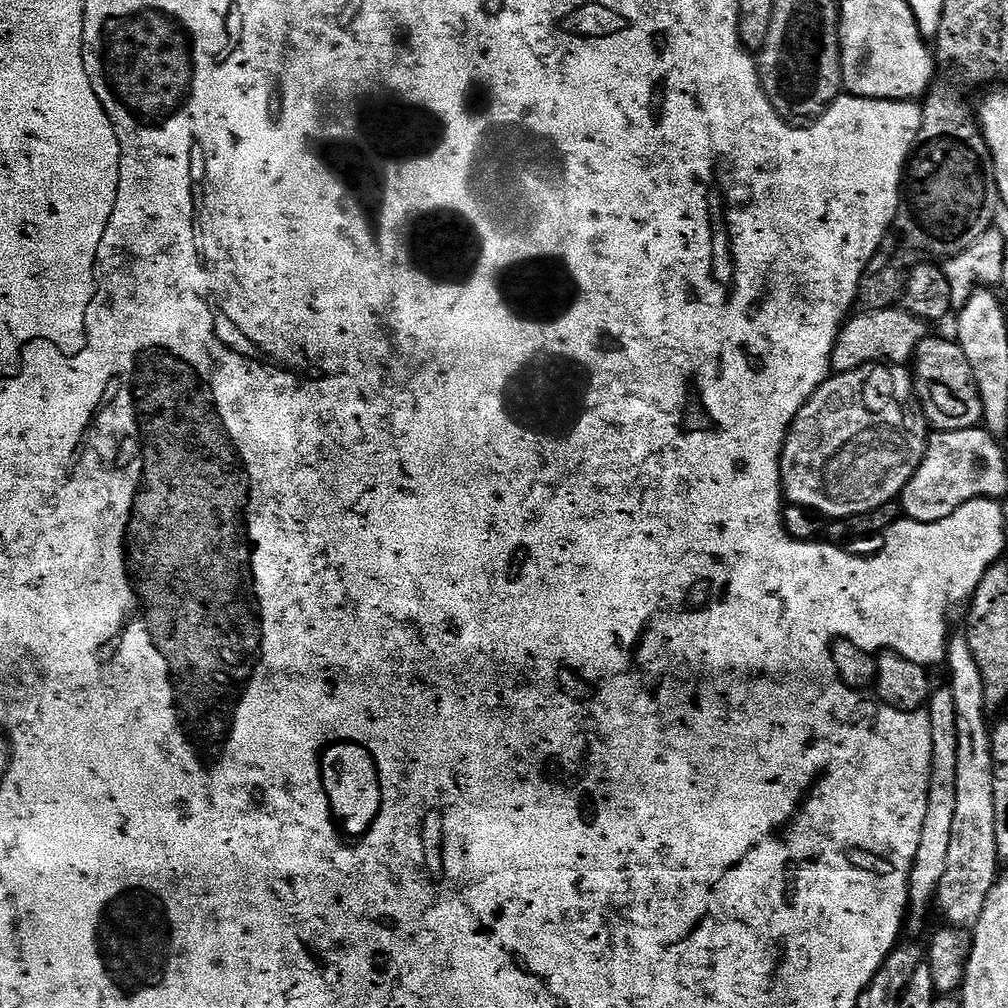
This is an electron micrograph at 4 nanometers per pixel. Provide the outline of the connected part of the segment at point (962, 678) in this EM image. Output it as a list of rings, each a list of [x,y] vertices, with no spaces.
[[[953,635],[948,642],[948,655],[946,665],[952,675],[950,687],[954,694],[955,713],[957,714],[957,802],[955,803],[955,815],[953,830],[950,833],[949,852],[946,854],[945,873],[938,891],[938,908],[944,911],[944,916],[951,927],[961,930],[975,929],[978,918],[982,918],[982,906],[986,906],[986,898],[990,898],[990,890],[996,885],[998,871],[996,864],[1001,863],[998,847],[995,846],[994,836],[994,795],[993,795],[993,771],[989,770],[991,762],[991,731],[989,713],[984,706],[984,687],[982,686],[982,674],[978,671],[974,662],[974,654],[970,654],[967,635]]]

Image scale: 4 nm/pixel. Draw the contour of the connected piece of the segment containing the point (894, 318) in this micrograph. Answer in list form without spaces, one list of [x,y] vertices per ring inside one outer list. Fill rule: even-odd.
[[[900,306],[853,315],[841,327],[836,346],[832,349],[831,371],[833,373],[849,372],[855,368],[861,368],[863,364],[881,362],[907,365],[913,359],[917,346],[929,335],[930,329],[928,328],[929,325],[925,321],[920,320],[914,314],[905,312]]]

